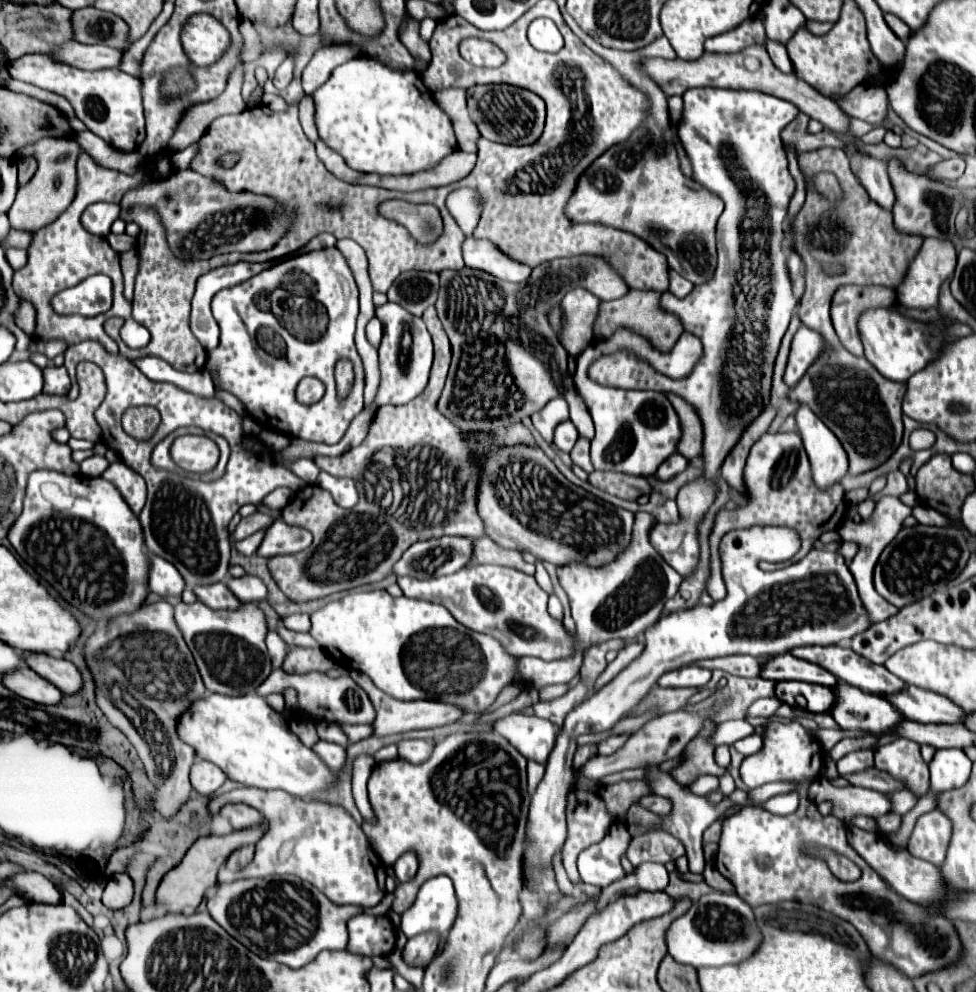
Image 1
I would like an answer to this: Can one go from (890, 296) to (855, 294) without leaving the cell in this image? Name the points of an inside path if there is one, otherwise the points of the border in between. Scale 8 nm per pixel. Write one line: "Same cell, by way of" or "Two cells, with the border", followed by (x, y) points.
Same cell, by way of (857, 302)

